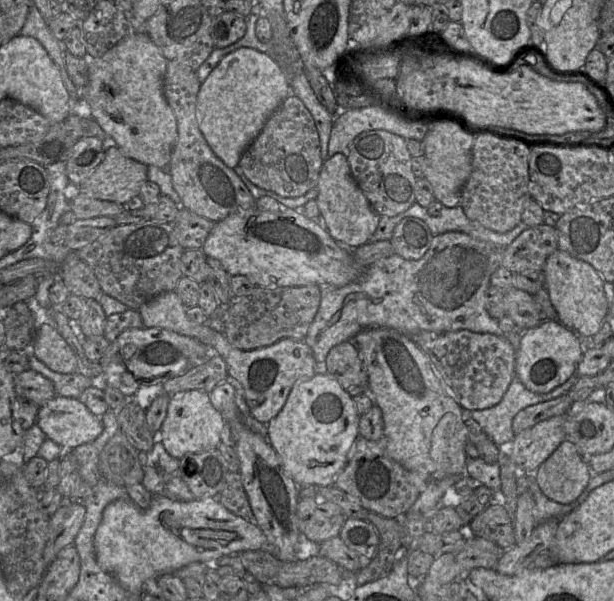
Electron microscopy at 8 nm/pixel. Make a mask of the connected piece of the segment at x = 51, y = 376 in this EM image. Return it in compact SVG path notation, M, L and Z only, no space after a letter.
M32 345L24 350L29 358L29 369L49 379L58 396L78 399L83 391L94 385L94 380L79 373L62 374L51 370L32 353Z

